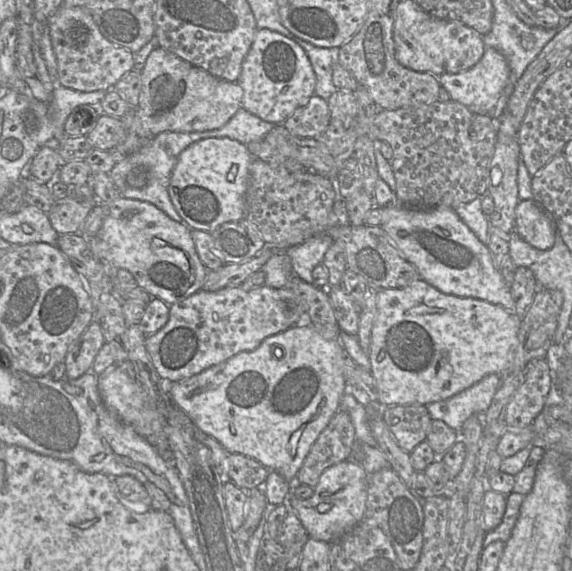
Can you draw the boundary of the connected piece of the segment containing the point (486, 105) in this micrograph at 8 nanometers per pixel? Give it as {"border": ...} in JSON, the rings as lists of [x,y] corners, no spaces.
{"border":[[[486,47],[479,62],[470,69],[453,74],[443,73],[438,81],[451,100],[466,106],[475,115],[492,115],[503,89],[510,81],[510,69],[505,57],[492,47]]]}

